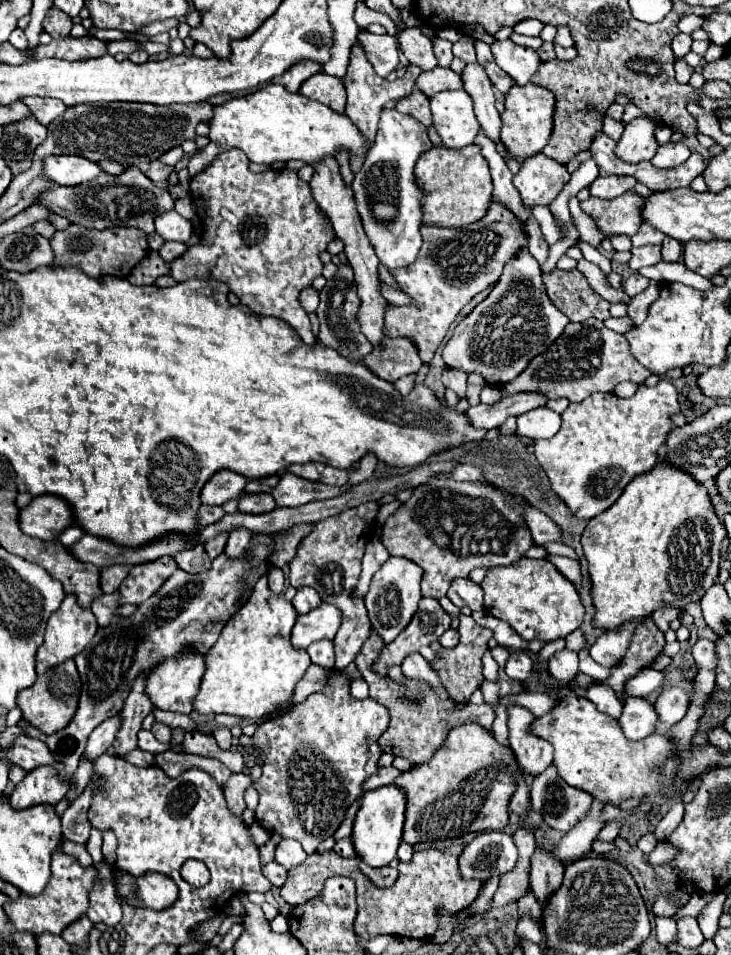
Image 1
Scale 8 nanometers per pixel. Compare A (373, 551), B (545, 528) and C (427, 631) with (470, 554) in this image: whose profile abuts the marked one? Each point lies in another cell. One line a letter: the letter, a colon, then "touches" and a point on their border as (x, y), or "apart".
A: touches (385, 547)
B: touches (527, 525)
C: touches (431, 598)

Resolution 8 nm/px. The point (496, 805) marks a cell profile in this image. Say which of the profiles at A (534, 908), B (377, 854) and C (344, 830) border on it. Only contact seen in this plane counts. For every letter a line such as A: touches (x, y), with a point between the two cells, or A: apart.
A: apart
B: touches (405, 807)
C: apart

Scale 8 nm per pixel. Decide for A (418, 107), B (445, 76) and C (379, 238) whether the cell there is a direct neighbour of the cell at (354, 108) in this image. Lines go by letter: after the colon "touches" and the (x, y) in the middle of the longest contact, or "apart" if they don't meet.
A: touches (405, 96)
B: touches (416, 78)
C: touches (377, 124)

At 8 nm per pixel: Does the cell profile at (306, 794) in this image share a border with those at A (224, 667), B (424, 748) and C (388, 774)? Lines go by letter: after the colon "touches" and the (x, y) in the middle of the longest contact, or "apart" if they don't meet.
A: touches (281, 710)
B: touches (388, 722)
C: touches (368, 778)

